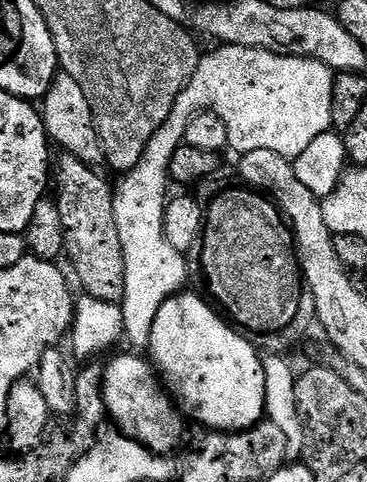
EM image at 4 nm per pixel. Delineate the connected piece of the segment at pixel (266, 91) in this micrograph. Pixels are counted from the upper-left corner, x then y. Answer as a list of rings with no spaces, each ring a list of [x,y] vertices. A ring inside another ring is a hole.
[[[218,45],[209,55],[198,61],[191,80],[179,92],[171,116],[151,136],[139,164],[120,175],[121,183],[113,186],[113,207],[115,208],[115,228],[119,228],[119,244],[123,244],[123,264],[125,265],[125,294],[119,303],[125,325],[124,337],[129,338],[130,347],[148,347],[151,340],[151,324],[159,316],[159,308],[174,294],[182,293],[185,286],[186,255],[171,248],[171,240],[165,235],[165,204],[170,197],[171,179],[169,165],[178,146],[185,141],[185,123],[194,114],[210,110],[223,124],[227,124],[228,149],[237,150],[238,155],[256,150],[279,152],[279,156],[294,160],[310,147],[311,142],[321,133],[327,133],[333,126],[331,116],[331,92],[334,71],[328,70],[322,62],[310,58],[288,58],[282,54],[272,54],[266,50],[243,48],[242,46]]]

